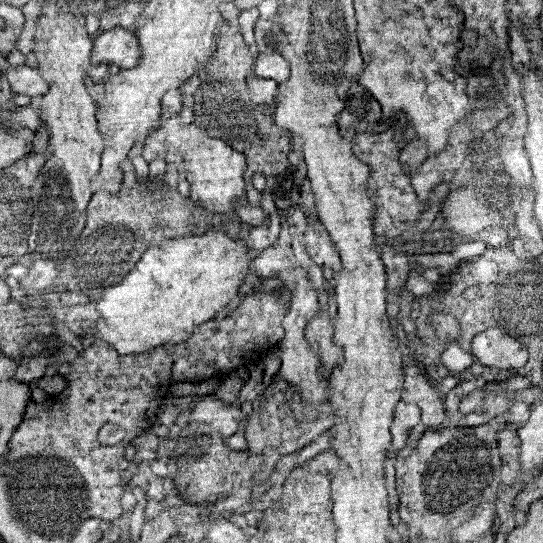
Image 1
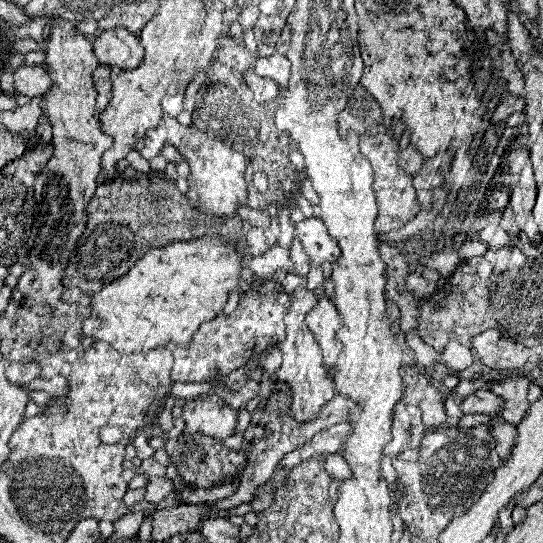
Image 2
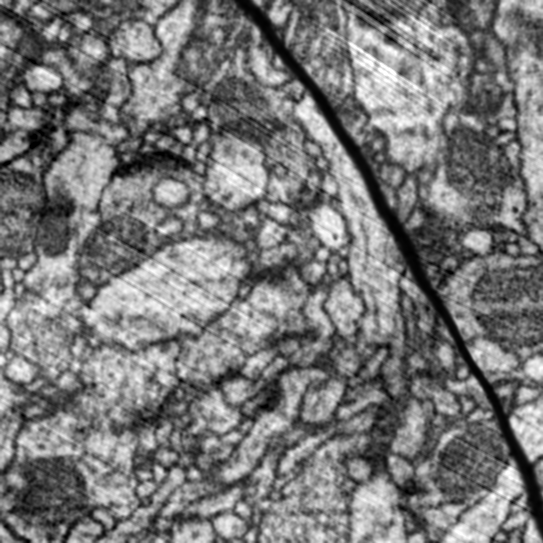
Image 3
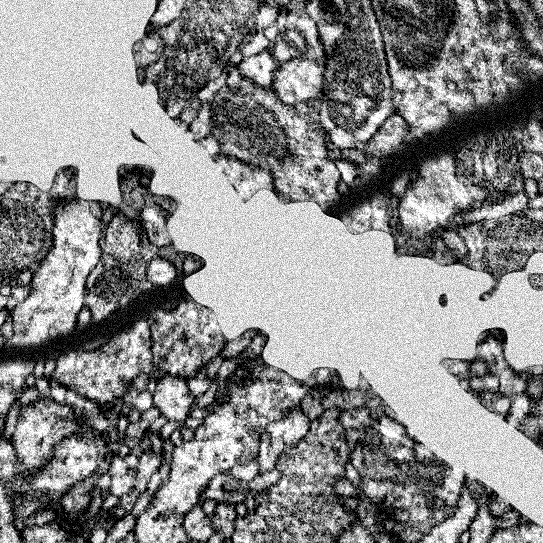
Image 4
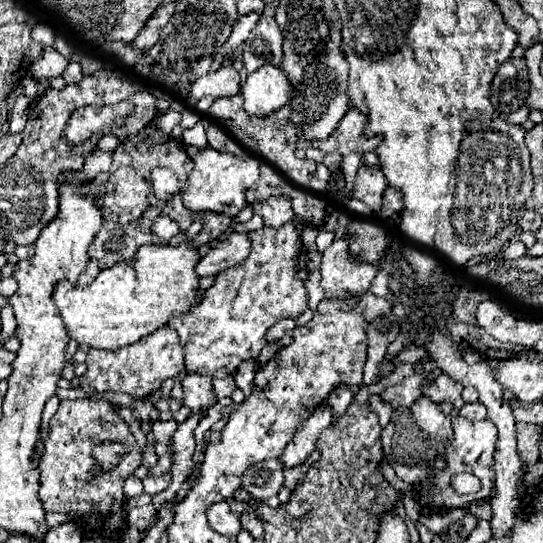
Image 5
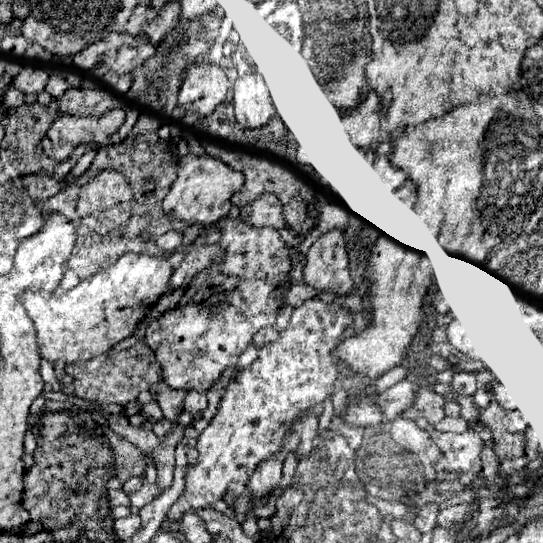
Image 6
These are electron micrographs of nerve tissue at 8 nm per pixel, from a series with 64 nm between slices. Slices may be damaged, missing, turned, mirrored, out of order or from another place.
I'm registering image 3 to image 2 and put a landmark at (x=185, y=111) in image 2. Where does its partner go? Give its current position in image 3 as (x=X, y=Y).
(x=202, y=102)

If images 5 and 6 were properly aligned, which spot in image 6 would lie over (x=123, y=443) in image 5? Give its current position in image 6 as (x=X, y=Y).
(x=105, y=454)

